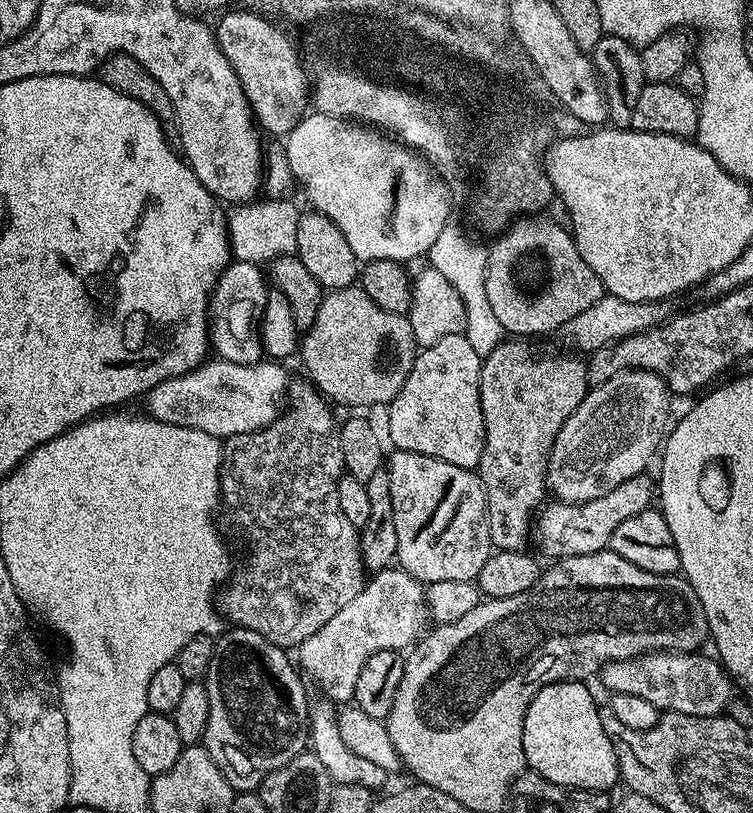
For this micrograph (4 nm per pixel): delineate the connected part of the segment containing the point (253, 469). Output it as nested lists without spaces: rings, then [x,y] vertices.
[[[303,383],[291,389],[290,407],[277,416],[275,422],[260,428],[257,432],[234,434],[223,441],[224,457],[220,467],[220,502],[223,511],[228,511],[229,518],[240,527],[241,534],[248,539],[248,557],[241,564],[239,561],[238,567],[229,576],[227,585],[219,589],[218,611],[229,625],[254,630],[254,634],[262,634],[262,638],[285,650],[295,649],[303,640],[310,638],[310,634],[322,630],[322,626],[326,626],[326,622],[330,622],[330,618],[334,618],[334,614],[338,614],[342,606],[347,606],[353,598],[358,598],[366,583],[366,569],[364,561],[360,559],[359,531],[350,522],[350,518],[342,514],[342,506],[338,506],[338,482],[341,476],[345,475],[338,420],[332,417],[333,409],[329,401],[321,396],[311,383]]]

